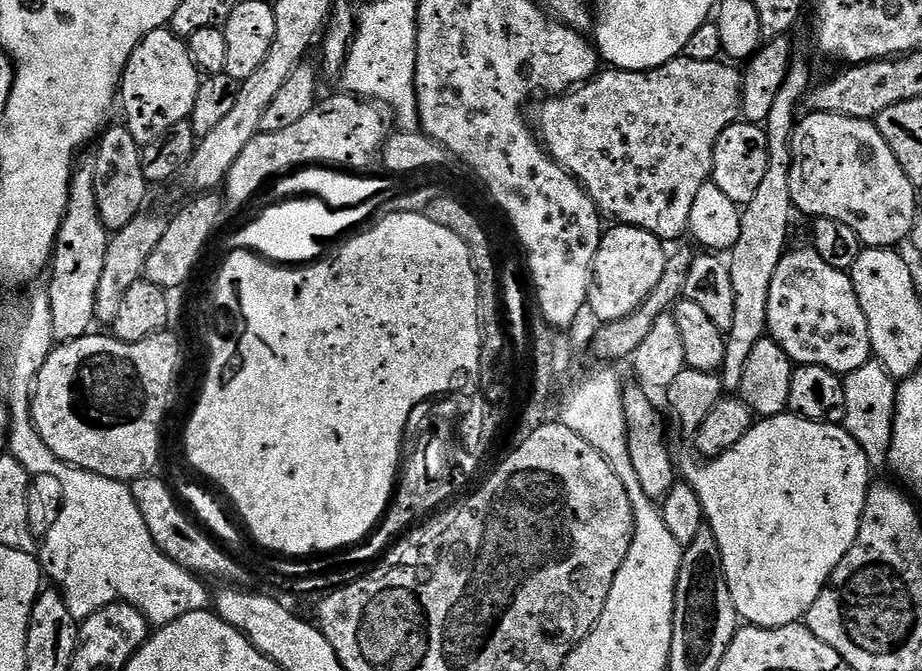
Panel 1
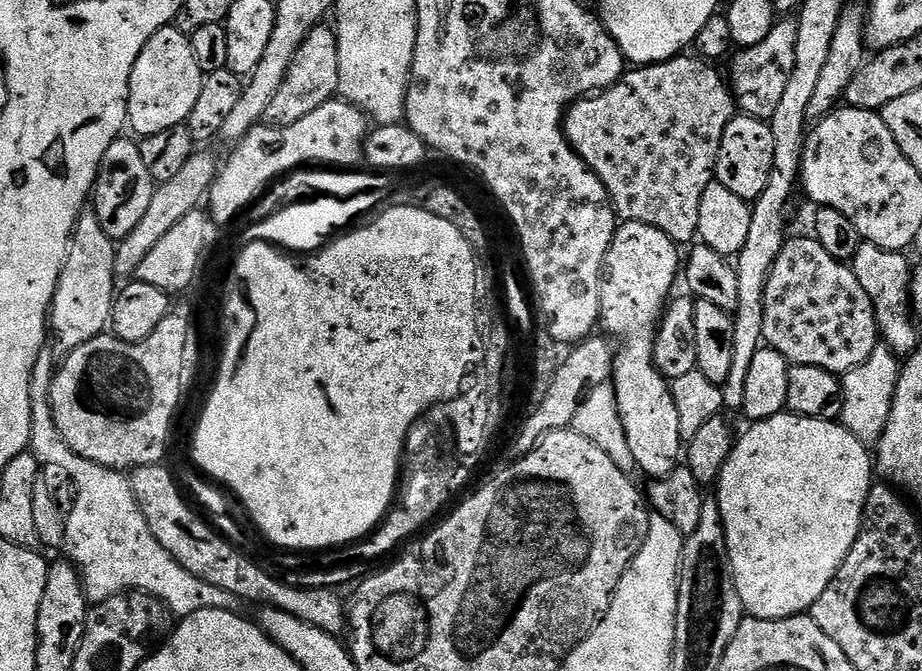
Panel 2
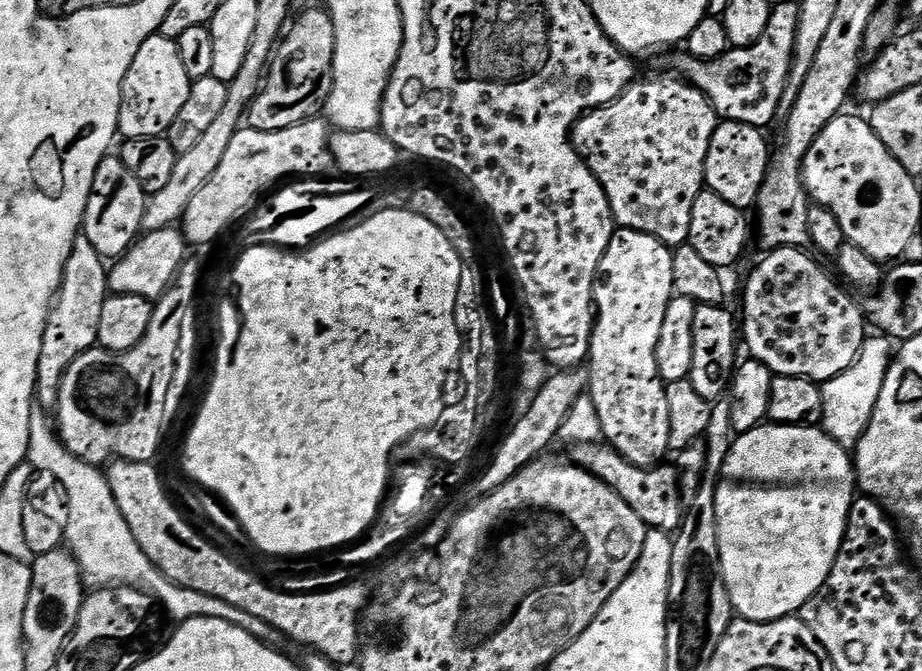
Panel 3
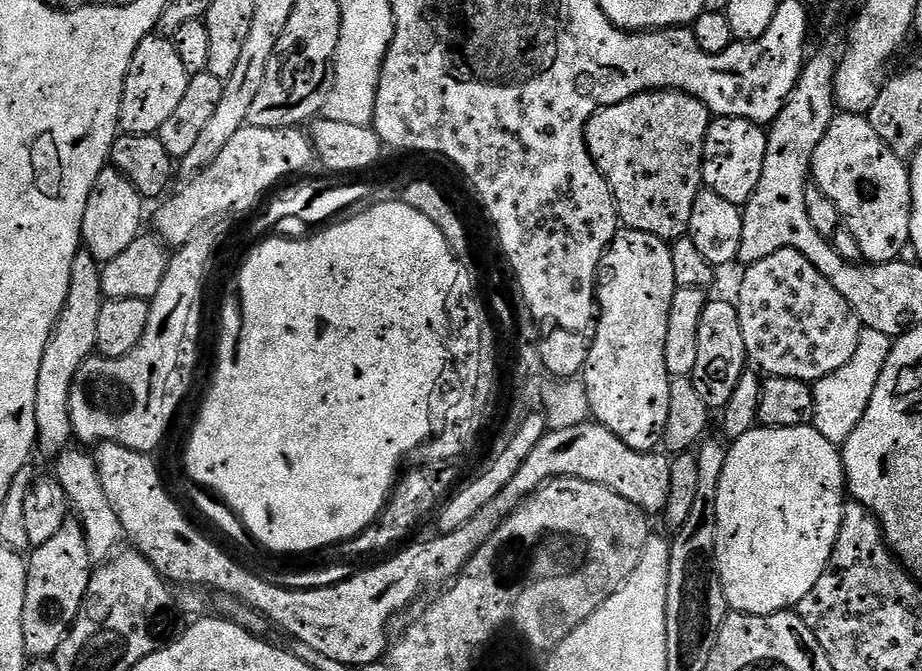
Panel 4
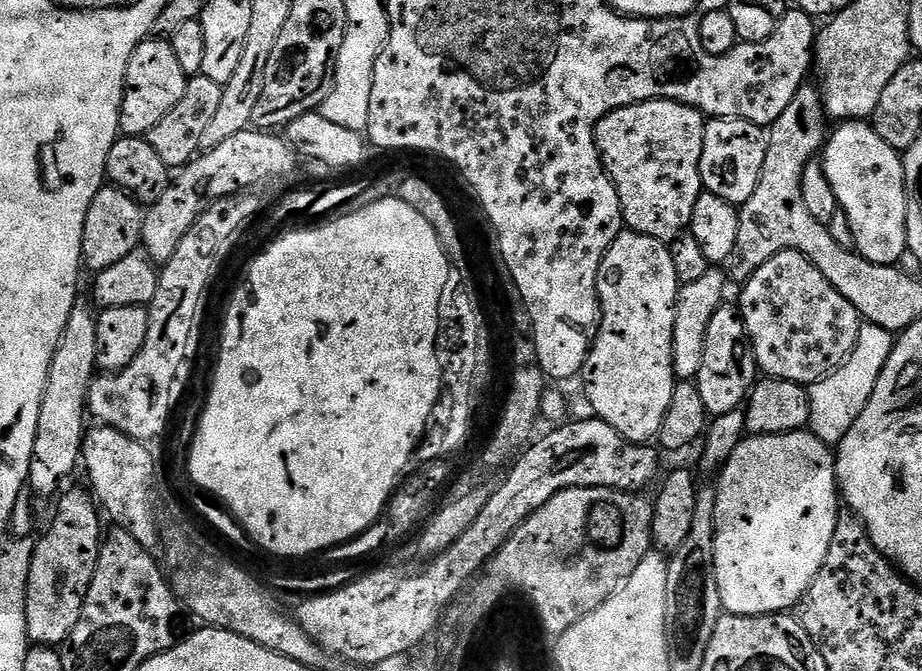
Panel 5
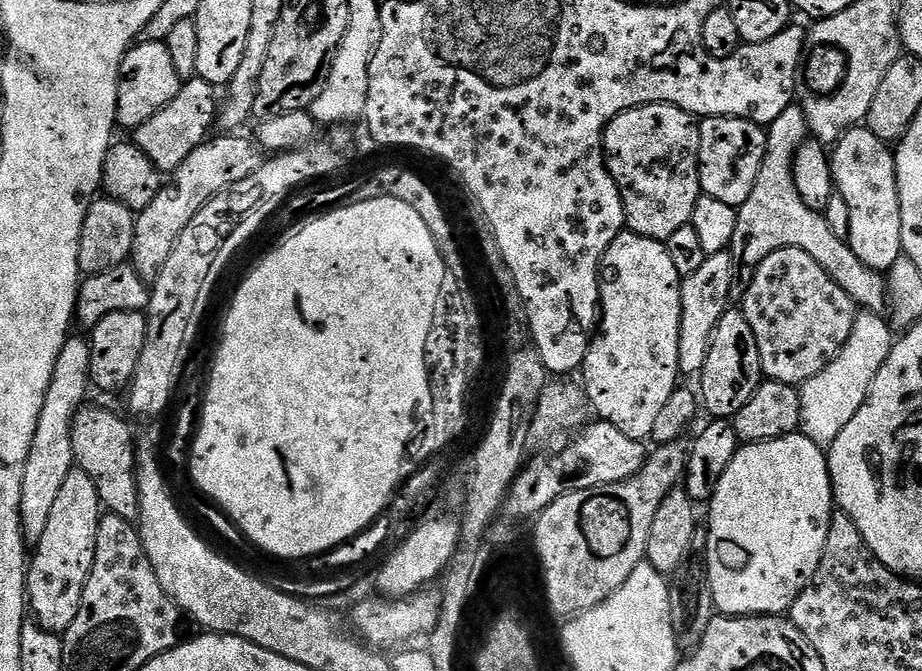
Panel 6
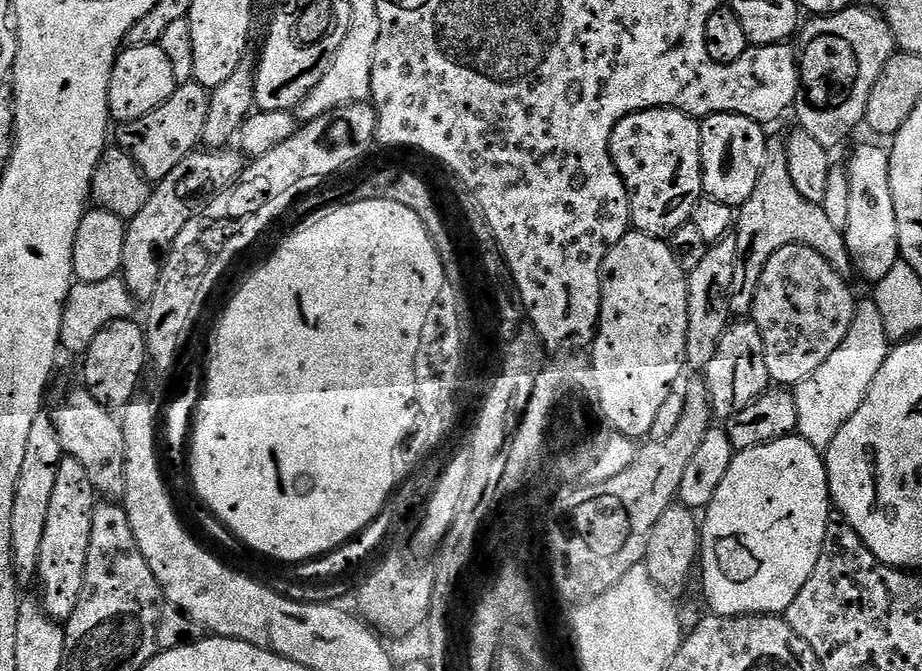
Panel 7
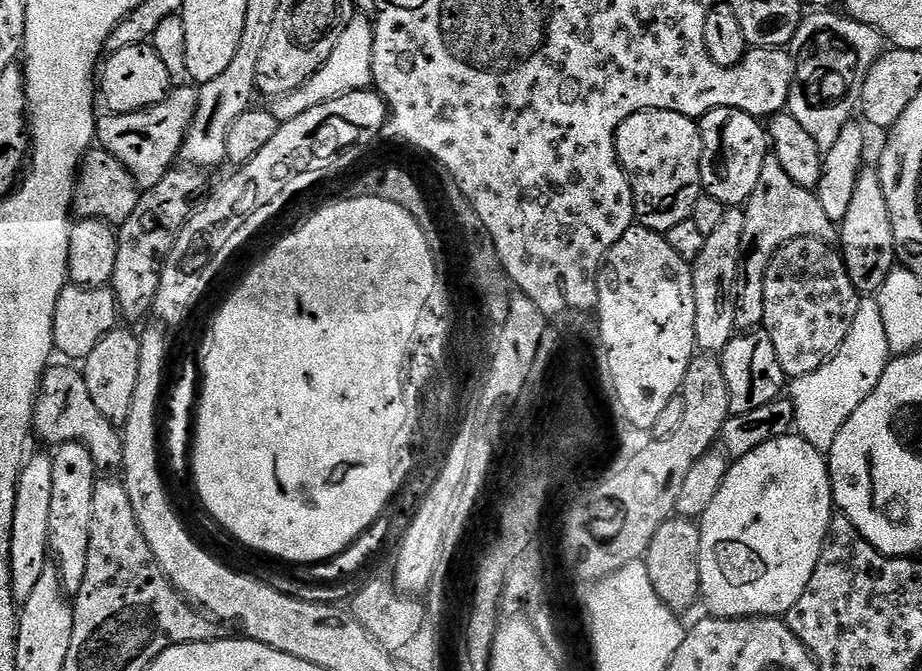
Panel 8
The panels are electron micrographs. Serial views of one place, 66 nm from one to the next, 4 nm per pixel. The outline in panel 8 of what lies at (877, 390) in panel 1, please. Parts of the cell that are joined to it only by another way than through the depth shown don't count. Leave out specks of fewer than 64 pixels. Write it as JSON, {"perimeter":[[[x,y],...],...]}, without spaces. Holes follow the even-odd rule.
{"perimeter":[[[872,294],[861,295],[858,314],[854,314],[854,322],[850,322],[850,334],[846,334],[842,346],[838,346],[836,353],[822,366],[818,366],[818,370],[797,376],[791,381],[790,399],[796,419],[794,428],[799,436],[810,442],[814,450],[825,454],[831,452],[834,438],[838,438],[838,430],[842,430],[842,426],[850,422],[850,414],[854,414],[854,410],[858,410],[858,406],[870,398],[889,359],[880,301]]]}

